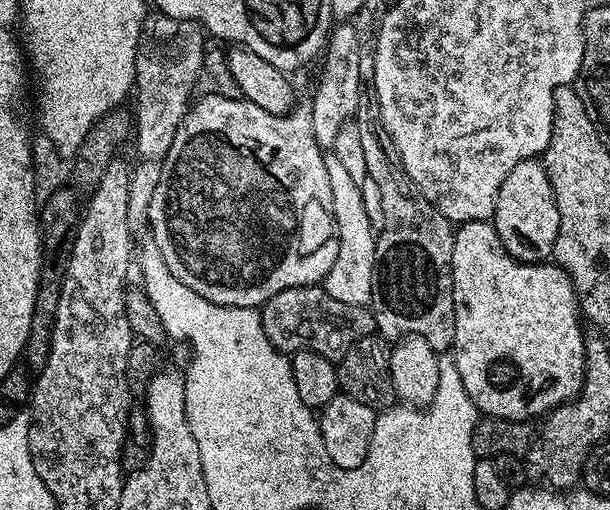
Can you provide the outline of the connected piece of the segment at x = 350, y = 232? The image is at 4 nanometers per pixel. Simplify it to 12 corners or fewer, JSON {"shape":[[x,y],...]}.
{"shape":[[325,154],[339,256],[323,288],[343,304],[373,301],[375,227],[361,183]]}

